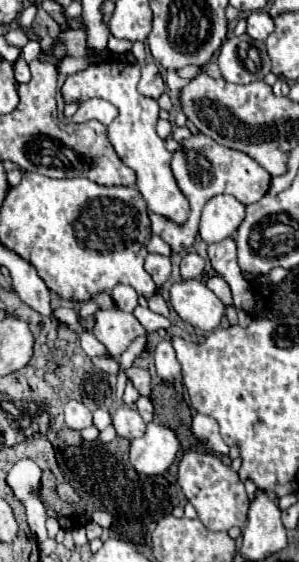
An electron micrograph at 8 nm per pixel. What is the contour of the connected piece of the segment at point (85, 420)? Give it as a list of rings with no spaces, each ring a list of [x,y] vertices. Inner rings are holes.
[[[68,401],[64,405],[64,419],[66,419],[66,427],[76,431],[82,431],[92,425],[92,413],[82,401]]]

